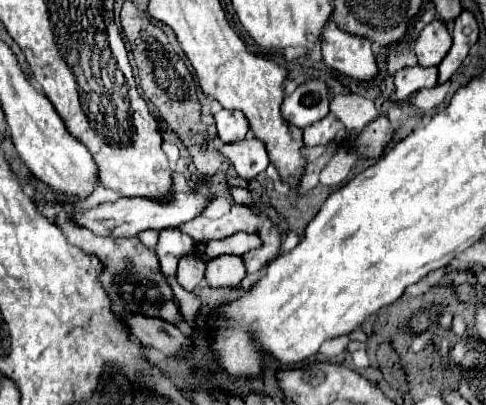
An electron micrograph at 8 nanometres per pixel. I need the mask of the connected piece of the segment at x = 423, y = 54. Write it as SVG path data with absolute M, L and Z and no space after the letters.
M433 20L429 26L425 26L415 42L415 56L419 66L439 66L445 54L451 48L451 36L445 26L437 24Z

